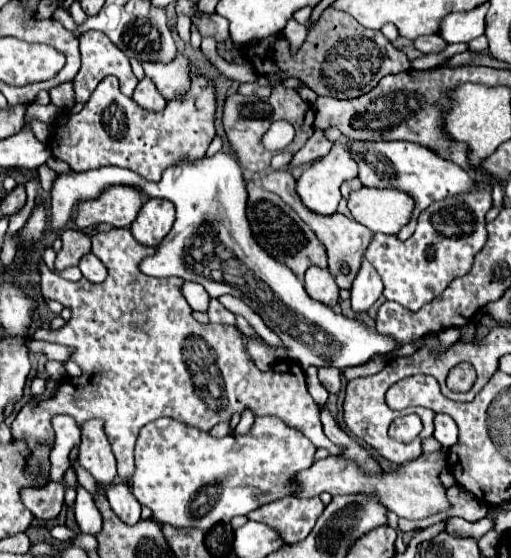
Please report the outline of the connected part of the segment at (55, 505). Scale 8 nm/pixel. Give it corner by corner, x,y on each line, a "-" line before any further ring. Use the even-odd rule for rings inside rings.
72,466
66,470
62,482
48,482
42,488
22,488
20,490
20,500
22,504
32,510
32,514
40,520
50,520
56,518
60,508
64,506
64,490
66,488
78,488
78,478

